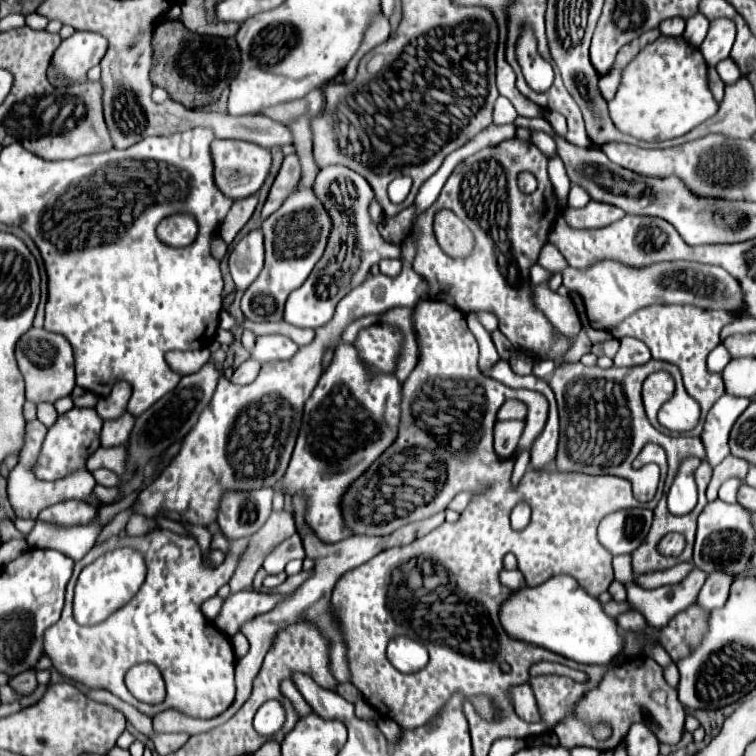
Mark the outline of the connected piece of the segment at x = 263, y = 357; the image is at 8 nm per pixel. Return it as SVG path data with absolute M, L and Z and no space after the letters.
M272 334L272 336L258 336L256 346L252 350L252 358L260 364L272 360L290 360L298 352L298 344L294 344L288 336Z

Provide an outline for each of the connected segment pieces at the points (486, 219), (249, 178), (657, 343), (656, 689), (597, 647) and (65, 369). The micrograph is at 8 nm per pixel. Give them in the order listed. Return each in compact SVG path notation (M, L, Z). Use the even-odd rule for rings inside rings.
M518 138L504 140L498 146L482 148L476 154L472 154L470 158L466 158L464 162L460 162L454 168L454 172L450 174L448 182L444 184L438 202L434 202L418 220L420 236L418 236L418 254L414 260L414 270L428 282L430 300L446 302L448 306L452 306L464 314L474 312L474 310L494 312L500 320L500 332L514 344L514 348L518 348L534 358L540 358L540 360L546 358L544 354L550 348L550 344L554 342L556 330L546 320L546 316L532 304L532 284L528 278L528 270L538 260L538 254L548 240L548 232L560 212L558 202L554 198L552 182L546 172L546 164L548 164L548 158L536 146L528 146L526 142L522 142ZM522 172L532 172L538 178L536 192L524 194L518 188L518 174L522 174ZM440 210L452 210L474 232L476 246L470 256L452 258L452 256L444 254L442 248L438 246L432 224L434 224L436 212L440 212Z
M216 140L212 142L212 156L214 156L214 180L220 192L232 200L248 198L256 194L272 168L272 154L268 148L262 148L252 142L242 140Z
M654 304L654 306L636 310L632 316L628 316L624 322L620 322L616 328L610 330L610 334L618 340L624 336L634 336L642 340L649 348L654 360L666 360L680 368L684 376L686 392L702 408L700 420L690 432L686 432L688 436L700 436L708 410L724 394L724 380L720 374L708 370L706 358L720 344L720 330L728 322L730 322L730 312L724 312L724 310L702 310L690 304Z
M638 656L638 658L626 660L620 666L608 670L608 674L600 682L600 686L580 700L576 718L560 722L554 732L560 738L562 746L568 746L568 748L590 746L590 748L596 748L602 752L602 750L614 750L624 740L630 726L634 722L640 722L640 724L648 726L662 744L678 744L684 734L684 718L686 718L684 708L678 700L676 690L664 680L662 666L658 662L654 662L652 658ZM594 718L606 718L612 724L614 732L608 740L600 742L600 740L592 738L588 724Z
M554 576L536 588L522 588L500 608L504 630L580 664L610 664L624 650L624 634L616 618L608 616L598 598L590 596L574 578Z
M30 328L16 344L16 360L26 382L26 400L38 404L70 396L74 388L74 350L64 336L44 328Z

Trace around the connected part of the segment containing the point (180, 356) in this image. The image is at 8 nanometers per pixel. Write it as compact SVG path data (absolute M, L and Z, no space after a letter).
M208 348L190 350L190 352L170 352L166 360L170 362L170 368L180 374L198 372L208 362Z

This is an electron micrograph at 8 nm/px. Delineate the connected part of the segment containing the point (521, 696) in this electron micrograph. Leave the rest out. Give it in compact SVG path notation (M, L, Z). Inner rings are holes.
M528 682L522 686L516 686L512 692L512 698L514 698L514 706L516 706L518 716L522 716L526 722L540 722L542 720L538 714L538 704L536 704L532 686Z

